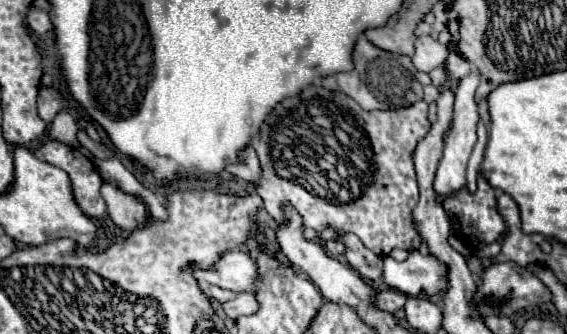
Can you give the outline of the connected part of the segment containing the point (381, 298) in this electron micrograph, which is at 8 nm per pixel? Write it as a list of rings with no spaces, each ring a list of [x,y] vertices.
[[[377,290],[375,292],[375,304],[379,304],[379,310],[383,312],[389,312],[389,314],[397,314],[403,306],[405,306],[405,300],[407,296],[401,294],[401,292],[395,292],[395,290]]]

